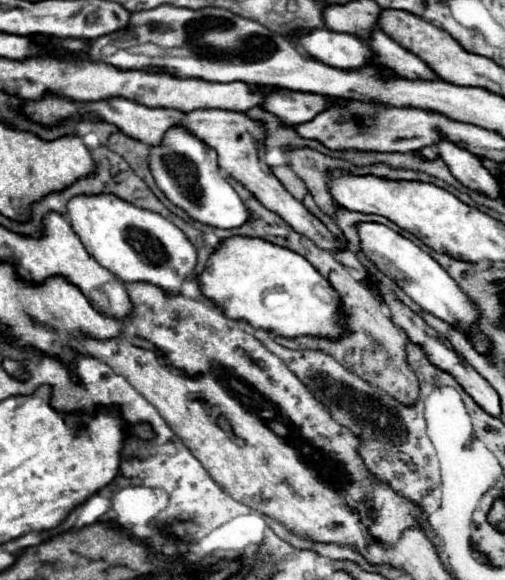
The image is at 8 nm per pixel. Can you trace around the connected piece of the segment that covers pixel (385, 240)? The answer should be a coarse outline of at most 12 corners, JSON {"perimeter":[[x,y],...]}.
{"perimeter":[[358,222],[366,258],[420,308],[472,330],[478,308],[412,240]]}

